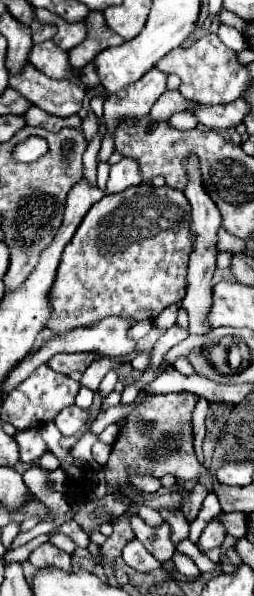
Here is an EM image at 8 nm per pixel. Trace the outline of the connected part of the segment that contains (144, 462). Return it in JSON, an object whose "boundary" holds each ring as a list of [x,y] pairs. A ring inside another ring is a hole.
{"boundary":[[[189,392],[149,396],[143,400],[141,406],[137,406],[127,416],[127,430],[125,430],[125,434],[117,436],[109,462],[105,464],[105,480],[109,484],[109,492],[115,492],[123,484],[129,484],[129,472],[145,474],[145,476],[153,476],[153,478],[171,474],[179,482],[199,480],[205,474],[211,475],[210,471],[199,463],[193,452],[191,412],[193,412],[195,402],[197,402],[197,398]],[[137,420],[153,422],[153,428],[155,428],[153,438],[143,438],[141,434],[137,434],[137,428],[135,428]]]}

